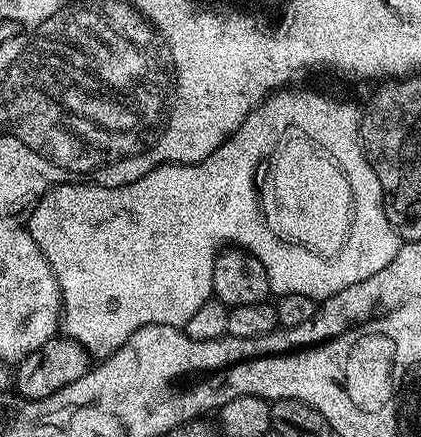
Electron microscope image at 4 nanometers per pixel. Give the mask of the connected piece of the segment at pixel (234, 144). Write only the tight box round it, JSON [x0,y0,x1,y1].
[25,87,401,355]

